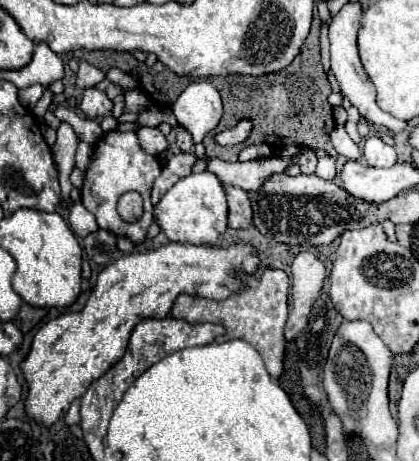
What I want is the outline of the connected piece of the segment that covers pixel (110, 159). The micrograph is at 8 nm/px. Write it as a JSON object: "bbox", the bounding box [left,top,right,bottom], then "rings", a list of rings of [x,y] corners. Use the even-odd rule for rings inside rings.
{"bbox":[81,129,163,243],"rings":[[[119,129],[109,131],[93,147],[93,155],[91,155],[89,165],[85,169],[85,179],[83,179],[83,187],[81,187],[81,201],[83,201],[85,209],[95,215],[97,225],[101,229],[107,229],[115,235],[123,235],[123,237],[131,239],[133,243],[143,243],[145,233],[147,233],[149,225],[153,223],[151,185],[153,185],[155,177],[161,173],[161,169],[163,169],[161,157],[145,153],[139,145],[137,133],[119,131]],[[127,191],[141,193],[141,197],[145,201],[145,213],[143,213],[141,221],[137,221],[137,223],[123,223],[123,219],[119,217],[119,213],[115,209],[117,199]]]}

